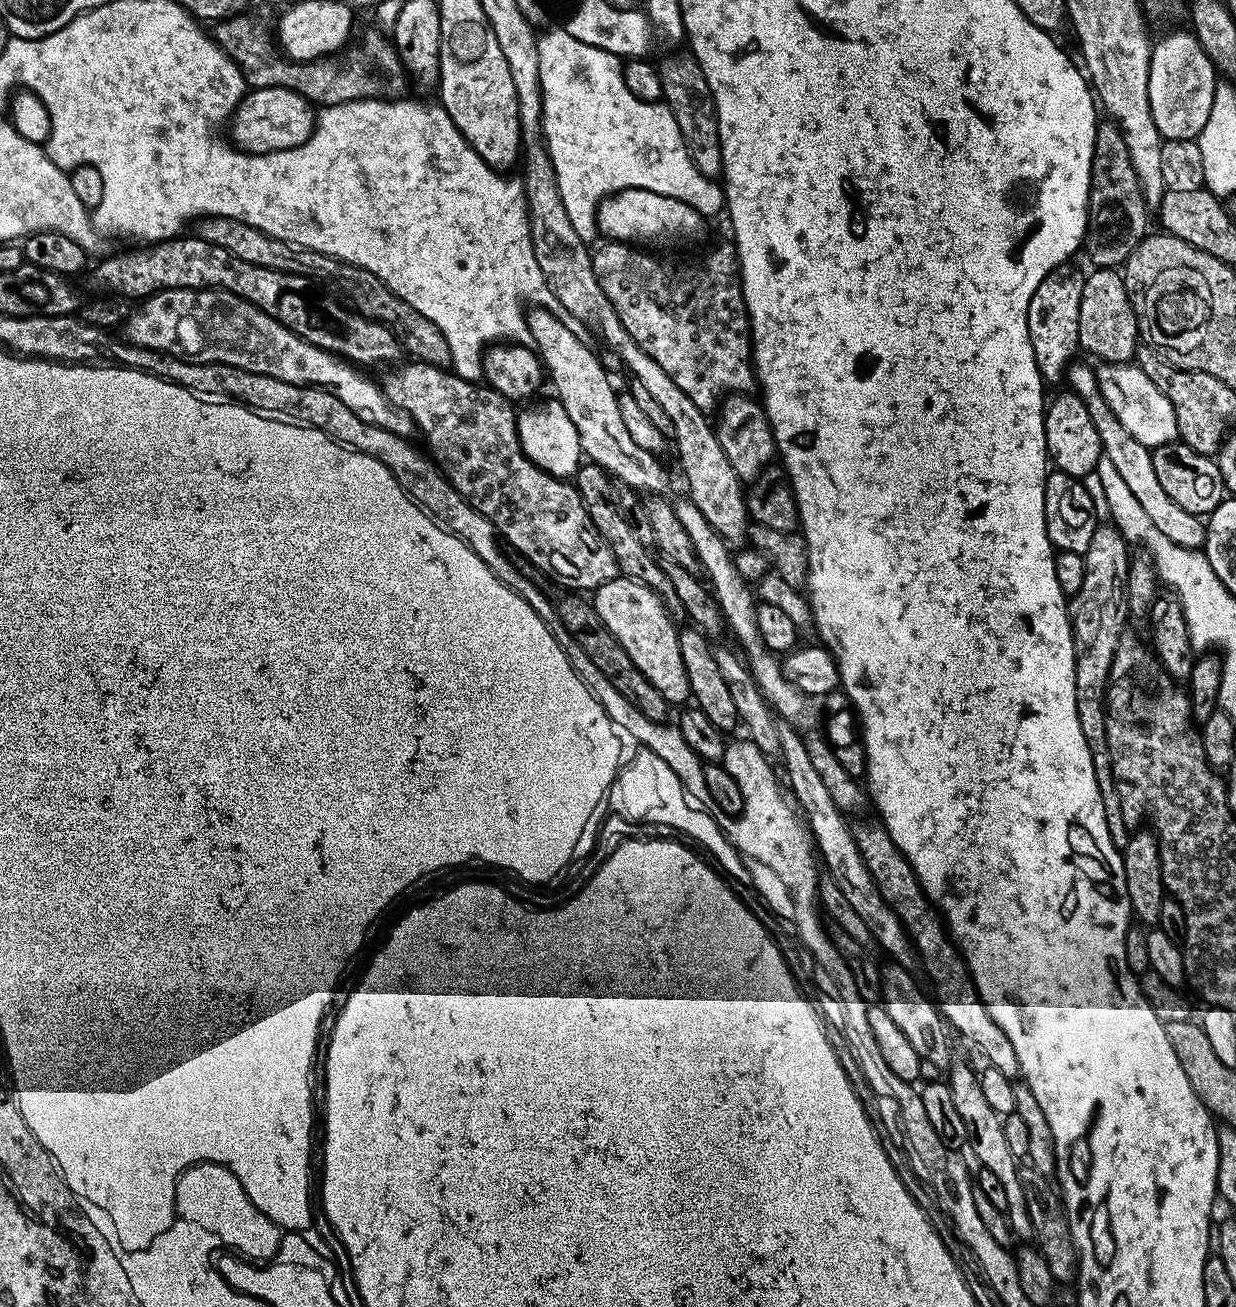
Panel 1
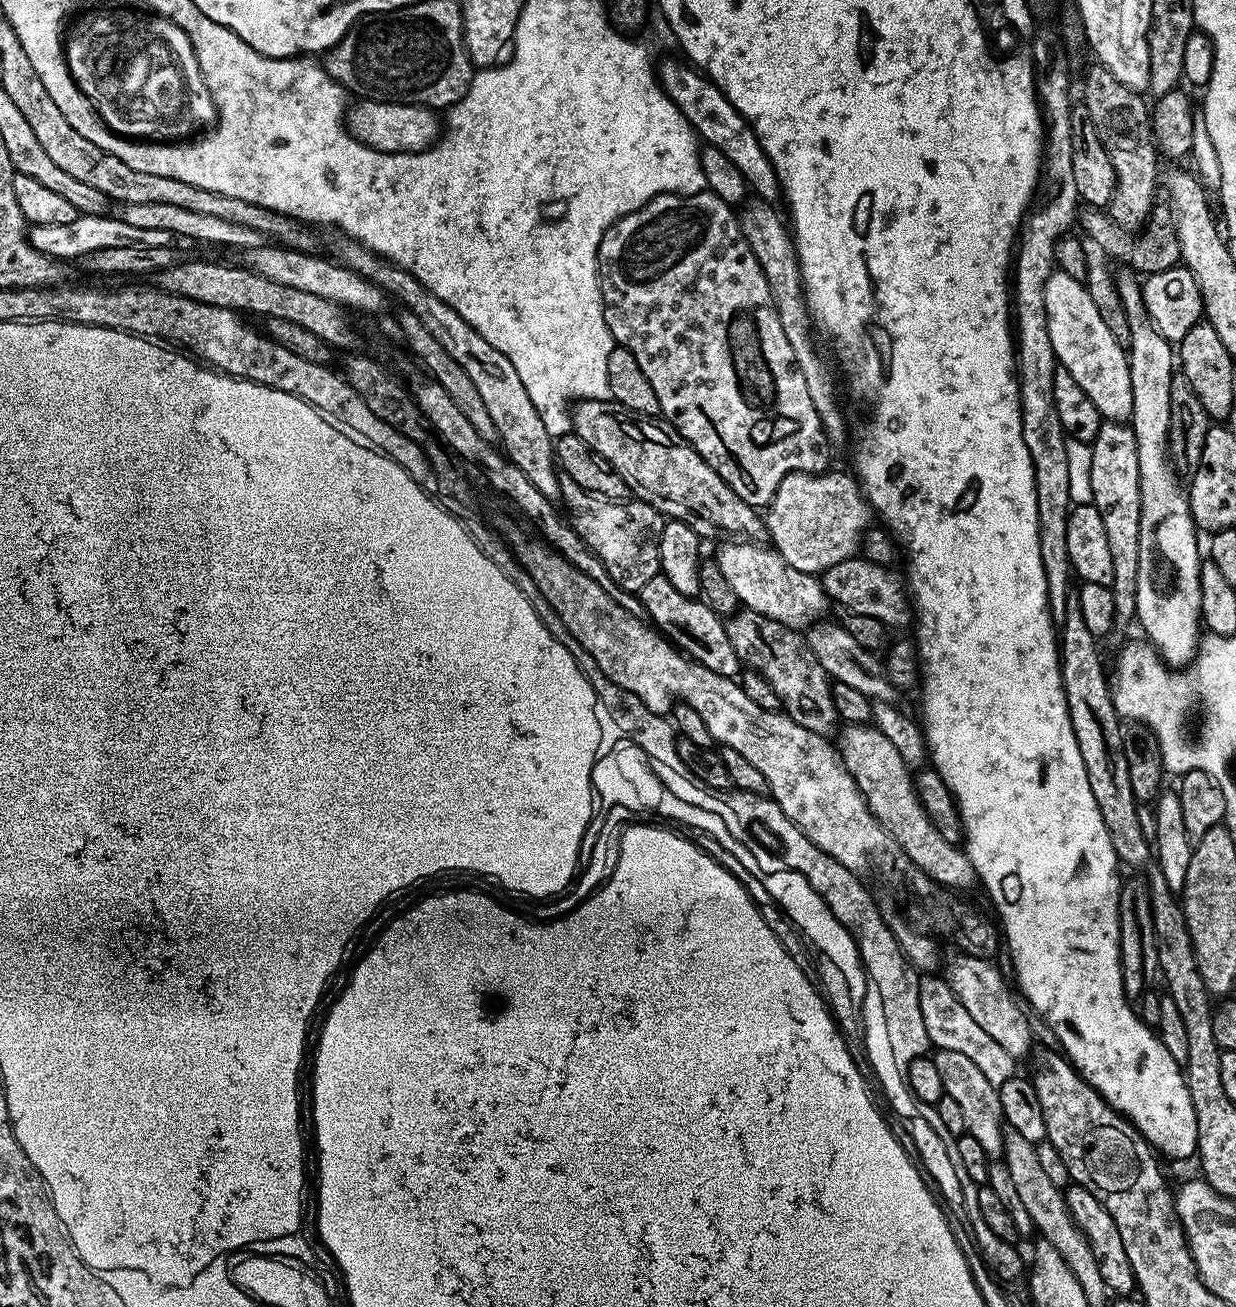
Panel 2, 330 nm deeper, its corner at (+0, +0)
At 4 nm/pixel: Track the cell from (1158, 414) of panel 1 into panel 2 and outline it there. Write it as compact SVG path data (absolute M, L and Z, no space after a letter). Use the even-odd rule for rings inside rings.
M1055 271L1046 282L1046 318L1050 322L1050 342L1059 367L1074 374L1074 382L1090 394L1108 422L1124 422L1131 417L1134 394L1130 388L1130 370L1126 348L1115 341L1110 328L1102 322L1088 289L1070 274Z

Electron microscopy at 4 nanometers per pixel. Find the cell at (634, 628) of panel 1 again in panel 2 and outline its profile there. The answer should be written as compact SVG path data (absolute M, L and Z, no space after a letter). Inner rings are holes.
M662 574L650 578L638 595L647 619L681 652L706 666L706 670L714 670L714 674L733 678L741 675L742 665L734 646L730 646L730 638L724 629L725 621L703 599L678 594Z

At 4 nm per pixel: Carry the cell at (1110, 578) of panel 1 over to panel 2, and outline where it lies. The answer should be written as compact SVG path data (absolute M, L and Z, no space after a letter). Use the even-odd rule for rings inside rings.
M1124 422L1101 423L1095 440L1091 443L1093 462L1090 464L1090 486L1093 487L1093 506L1102 514L1102 527L1110 542L1110 558L1114 561L1114 610L1117 621L1132 620L1136 614L1138 590L1138 542L1140 541L1140 471L1138 470L1138 442L1131 427Z

